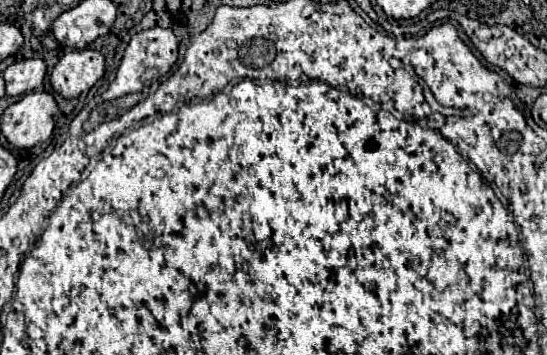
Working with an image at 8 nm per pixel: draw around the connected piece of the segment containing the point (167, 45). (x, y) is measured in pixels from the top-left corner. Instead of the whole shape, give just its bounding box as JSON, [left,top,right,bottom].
[102,26,178,100]

